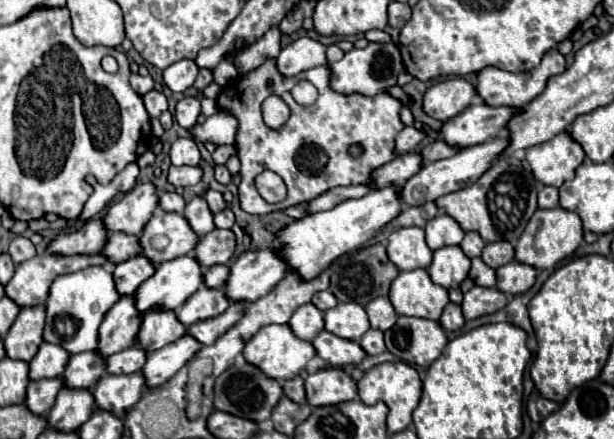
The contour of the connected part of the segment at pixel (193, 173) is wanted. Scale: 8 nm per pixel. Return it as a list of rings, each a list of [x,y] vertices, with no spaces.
[[[182,165],[182,167],[170,167],[168,171],[168,181],[174,187],[186,187],[186,185],[196,185],[202,179],[202,169],[200,167],[190,167],[190,165]]]

